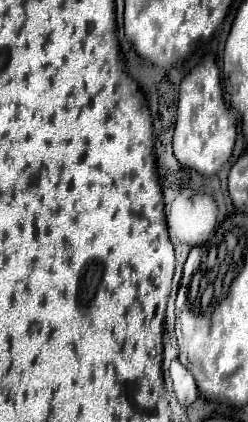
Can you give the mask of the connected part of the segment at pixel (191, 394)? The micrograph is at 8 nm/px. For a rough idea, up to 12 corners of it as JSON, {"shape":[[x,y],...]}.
{"shape":[[178,360],[170,364],[176,398],[188,406],[198,398],[194,376]]}

